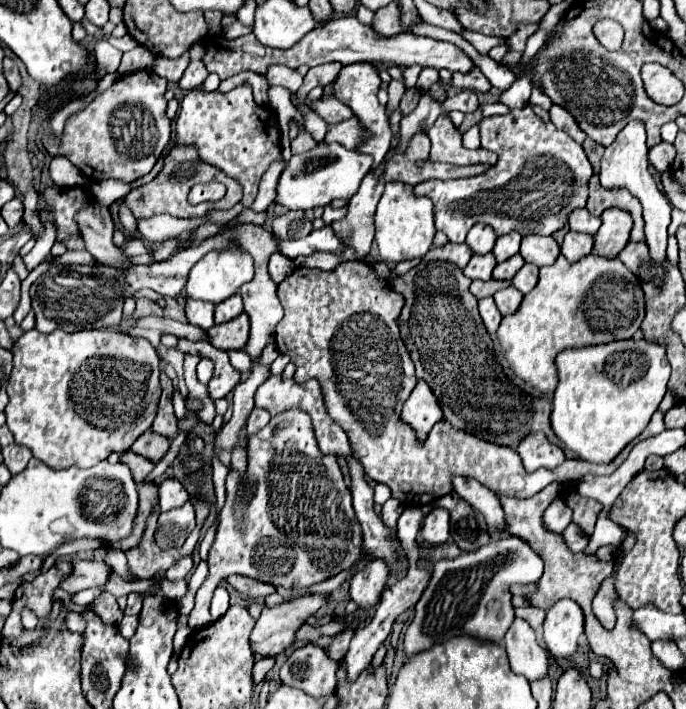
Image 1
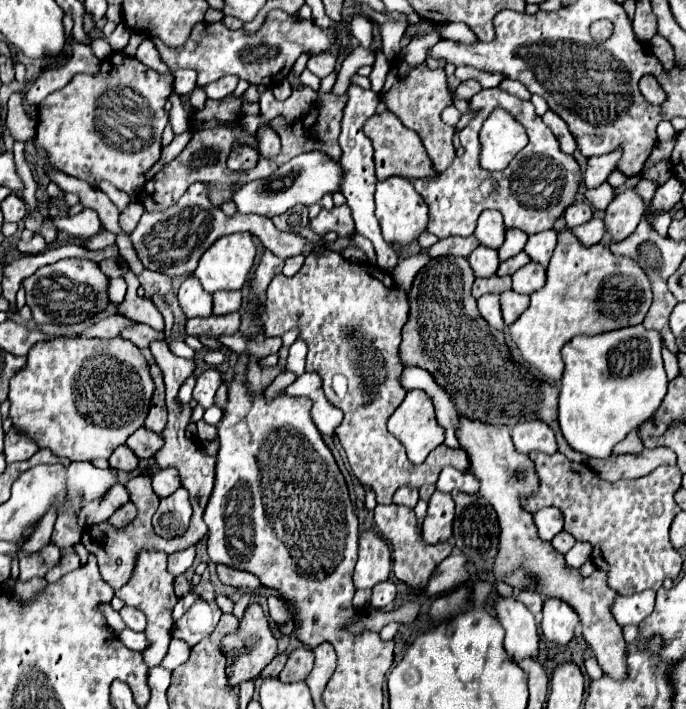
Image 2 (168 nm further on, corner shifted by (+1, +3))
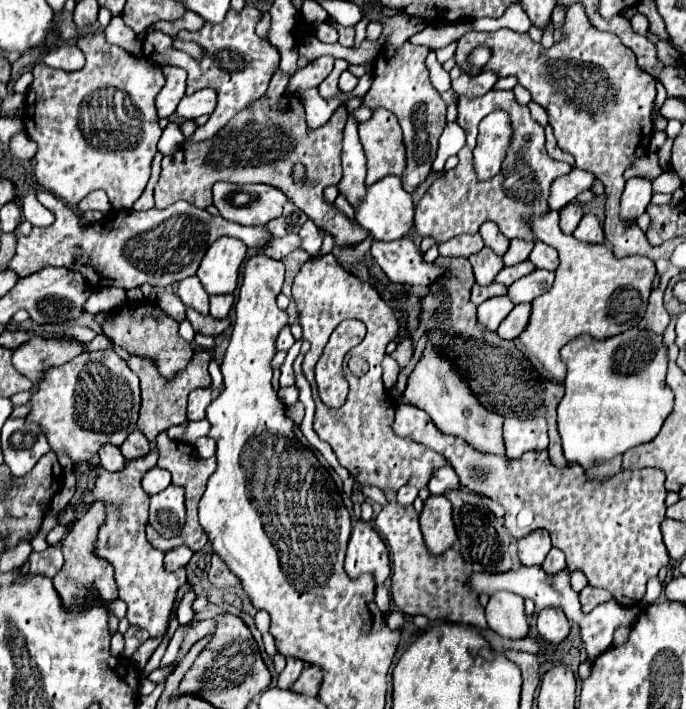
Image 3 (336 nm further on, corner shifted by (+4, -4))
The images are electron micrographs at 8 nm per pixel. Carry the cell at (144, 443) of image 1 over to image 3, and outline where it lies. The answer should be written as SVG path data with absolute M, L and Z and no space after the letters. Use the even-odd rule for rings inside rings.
M135 429L119 449L125 459L137 459L137 457L149 453L149 441L145 439L145 435L141 435L139 429Z

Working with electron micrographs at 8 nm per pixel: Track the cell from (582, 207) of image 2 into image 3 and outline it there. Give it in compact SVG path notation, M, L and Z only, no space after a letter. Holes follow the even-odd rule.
M577 201L565 205L561 211L559 211L559 227L565 235L571 235L575 231L575 227L579 225L583 217L583 211L581 211L581 205Z

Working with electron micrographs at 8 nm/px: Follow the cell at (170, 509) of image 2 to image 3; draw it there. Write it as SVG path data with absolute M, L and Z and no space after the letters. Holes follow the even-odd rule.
M169 485L151 497L149 525L163 537L173 537L181 531L185 523L185 503L183 487Z

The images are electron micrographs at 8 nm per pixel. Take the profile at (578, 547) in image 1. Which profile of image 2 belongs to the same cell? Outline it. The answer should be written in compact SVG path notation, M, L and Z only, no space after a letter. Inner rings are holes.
M566 530L558 532L558 534L552 538L552 546L554 546L558 552L562 552L562 554L566 554L574 544L576 544L574 536L572 536L572 534L568 534Z

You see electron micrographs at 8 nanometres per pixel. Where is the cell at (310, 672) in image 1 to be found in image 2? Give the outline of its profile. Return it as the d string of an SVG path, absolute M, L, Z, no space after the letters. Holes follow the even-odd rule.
M306 646L290 652L284 670L280 672L280 682L302 682L314 668L314 652Z

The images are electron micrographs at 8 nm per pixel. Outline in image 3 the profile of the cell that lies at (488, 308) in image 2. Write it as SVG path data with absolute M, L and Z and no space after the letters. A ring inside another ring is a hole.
M507 295L501 297L493 297L485 303L479 305L477 309L477 319L489 329L489 331L497 331L497 327L501 325L501 321L511 313L513 309L513 301Z

